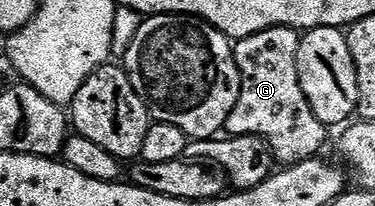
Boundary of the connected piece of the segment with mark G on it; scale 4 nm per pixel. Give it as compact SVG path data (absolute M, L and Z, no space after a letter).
M271 27L234 43L240 70L240 96L234 113L228 118L227 134L257 135L259 139L265 139L273 160L280 165L317 158L330 135L329 128L314 117L314 109L310 109L310 101L306 101L306 93L302 93L298 81L301 38L301 32L292 27Z

